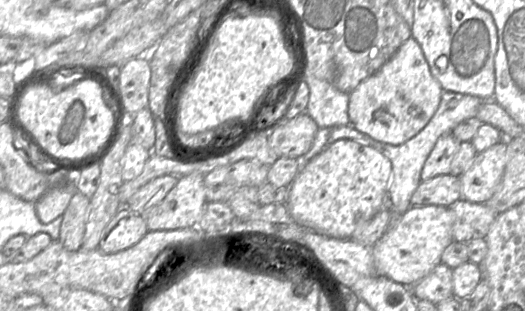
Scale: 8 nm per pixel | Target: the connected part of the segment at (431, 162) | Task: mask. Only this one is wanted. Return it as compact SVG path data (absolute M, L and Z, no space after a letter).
M451 133L440 136L424 163L420 175L421 181L450 174L451 162L460 144Z

